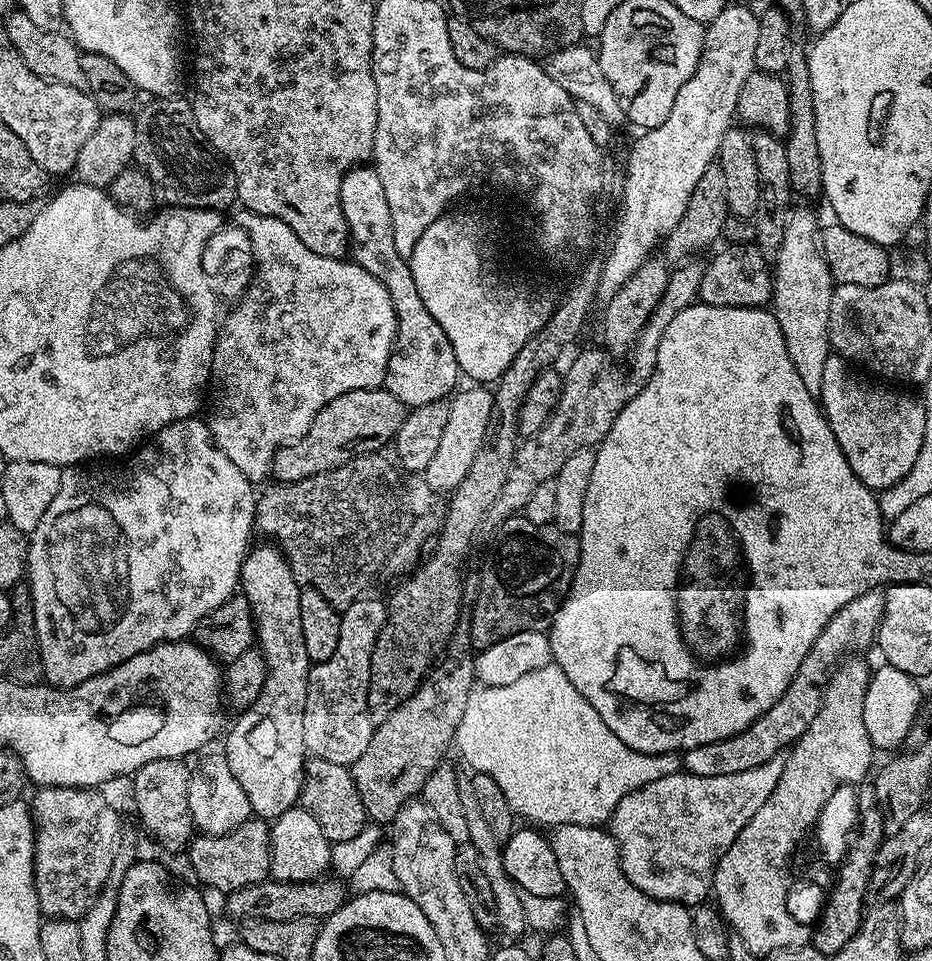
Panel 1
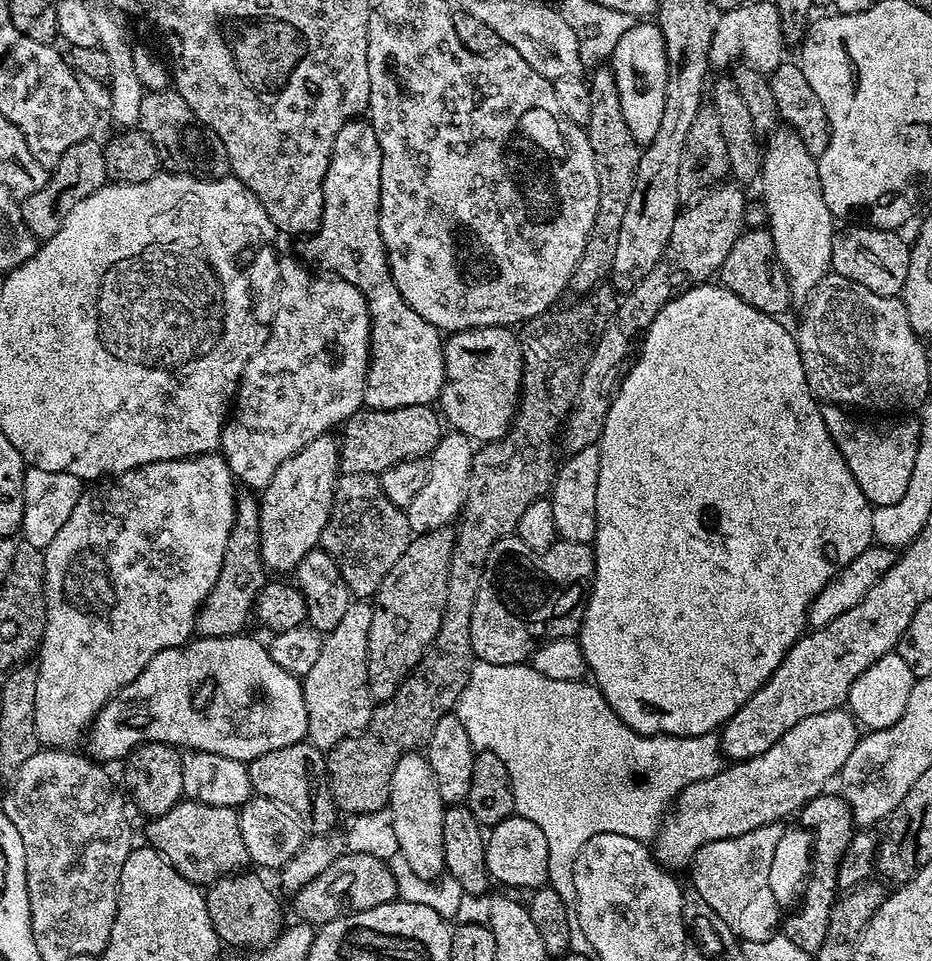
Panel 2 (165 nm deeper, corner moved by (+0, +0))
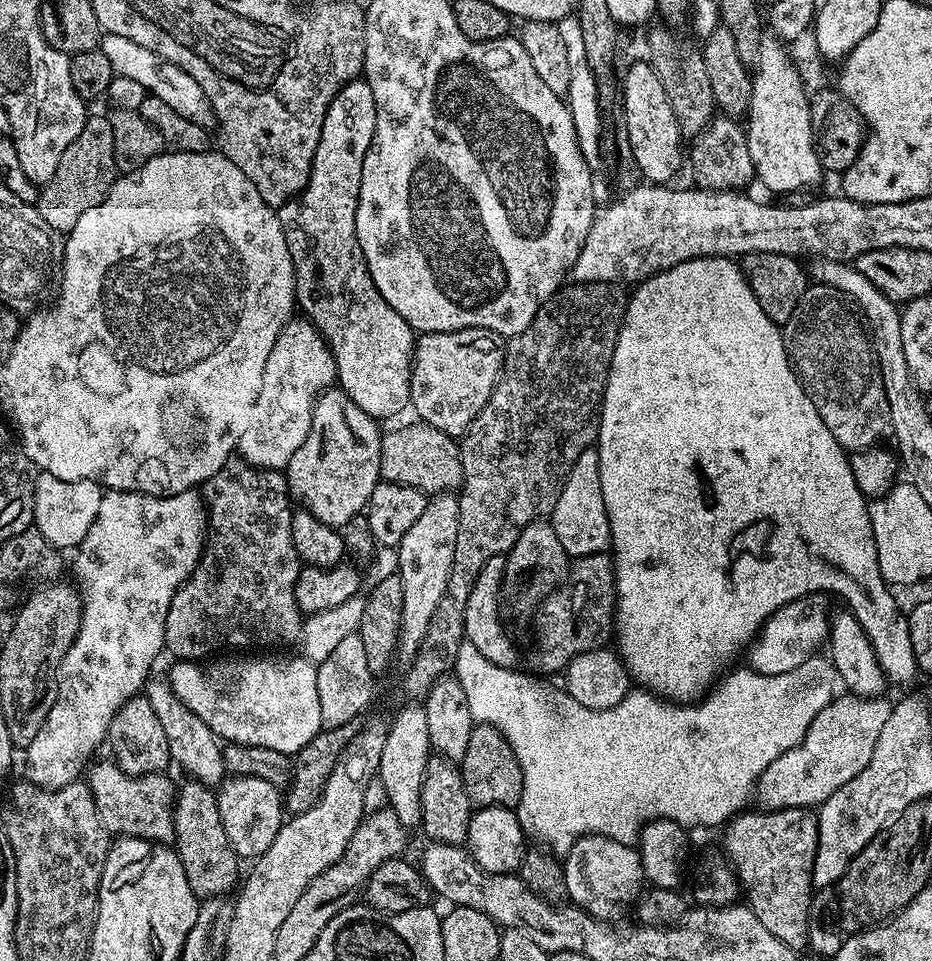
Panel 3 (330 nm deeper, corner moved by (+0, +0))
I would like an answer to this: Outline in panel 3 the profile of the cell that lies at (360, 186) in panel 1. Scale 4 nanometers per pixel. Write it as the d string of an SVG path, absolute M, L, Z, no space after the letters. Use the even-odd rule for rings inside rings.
M357 78L344 84L324 115L322 138L318 138L318 150L314 150L314 162L306 186L278 209L278 215L282 234L286 234L286 250L290 250L296 275L296 303L299 311L304 311L301 313L319 330L334 354L339 387L361 410L366 410L366 414L378 422L385 422L391 416L398 415L403 408L409 407L412 398L412 355L418 336L406 318L402 318L402 314L398 314L398 310L394 310L394 306L390 306L390 302L378 294L378 286L374 286L374 278L370 278L362 246L358 246L358 190L362 182L362 162L366 158L366 150L370 150L375 125L374 93L370 91L368 83L363 78Z

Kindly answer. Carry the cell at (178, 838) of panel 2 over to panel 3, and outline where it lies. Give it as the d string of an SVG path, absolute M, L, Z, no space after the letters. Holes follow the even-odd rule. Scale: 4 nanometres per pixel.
M105 758L86 772L86 783L93 792L94 806L105 830L113 837L133 836L154 844L171 845L176 839L172 810L176 806L177 785L168 774L155 772L145 776L128 776L115 762Z

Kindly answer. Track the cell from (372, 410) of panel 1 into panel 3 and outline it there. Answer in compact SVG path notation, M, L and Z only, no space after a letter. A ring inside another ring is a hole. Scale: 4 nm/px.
M423 422L408 424L405 428L385 431L380 437L380 475L387 483L405 484L425 494L448 494L459 489L464 482L460 445L442 430Z

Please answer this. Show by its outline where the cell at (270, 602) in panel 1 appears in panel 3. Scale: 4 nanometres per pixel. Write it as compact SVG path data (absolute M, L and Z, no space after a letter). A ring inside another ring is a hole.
M333 386L324 391L323 396L316 399L314 406L314 414L310 422L310 434L306 434L306 442L302 442L302 446L298 446L298 450L294 450L294 458L290 458L286 475L288 477L288 491L293 501L301 500L303 511L314 514L314 518L318 518L318 522L326 522L326 526L342 530L352 520L357 519L367 509L370 498L374 494L377 484L381 483L380 475L380 437L382 435L381 425L370 414L366 414L366 410L361 410L357 404L344 393L344 389L339 386Z

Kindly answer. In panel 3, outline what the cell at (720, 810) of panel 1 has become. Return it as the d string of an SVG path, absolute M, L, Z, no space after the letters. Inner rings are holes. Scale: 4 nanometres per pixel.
M840 694L830 701L820 713L813 718L810 726L797 739L796 743L785 747L770 766L760 775L754 789L754 800L764 810L777 808L807 808L823 804L838 786L846 786L854 774L866 770L866 762L870 762L870 754L874 754L874 746L878 743L878 734L882 734L882 726L886 726L886 718L890 718L892 704L880 696L853 696Z

